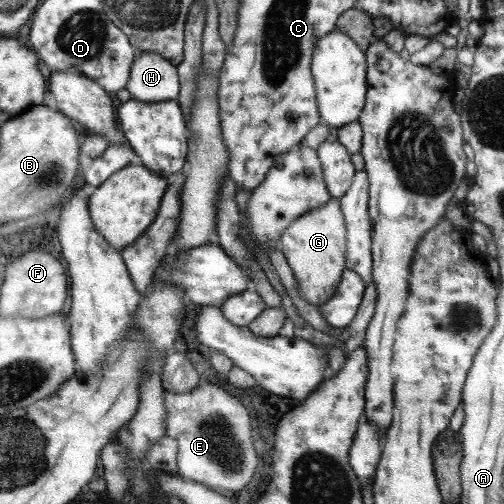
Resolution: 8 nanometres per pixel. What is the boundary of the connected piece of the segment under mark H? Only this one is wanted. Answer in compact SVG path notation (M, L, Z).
M142 52L131 66L131 78L125 88L134 100L164 102L175 100L182 82L178 68L156 52Z

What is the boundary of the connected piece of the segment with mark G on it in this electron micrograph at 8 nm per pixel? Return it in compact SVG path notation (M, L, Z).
M332 199L325 207L300 216L284 230L279 244L288 265L292 267L300 295L322 312L322 304L339 290L344 269L347 268L347 225L338 200Z

